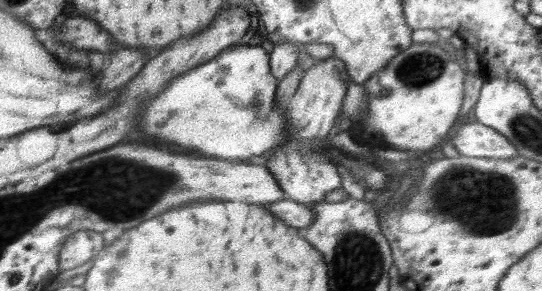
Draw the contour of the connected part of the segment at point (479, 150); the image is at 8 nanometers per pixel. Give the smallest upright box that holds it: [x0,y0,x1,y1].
[450,119,519,159]

